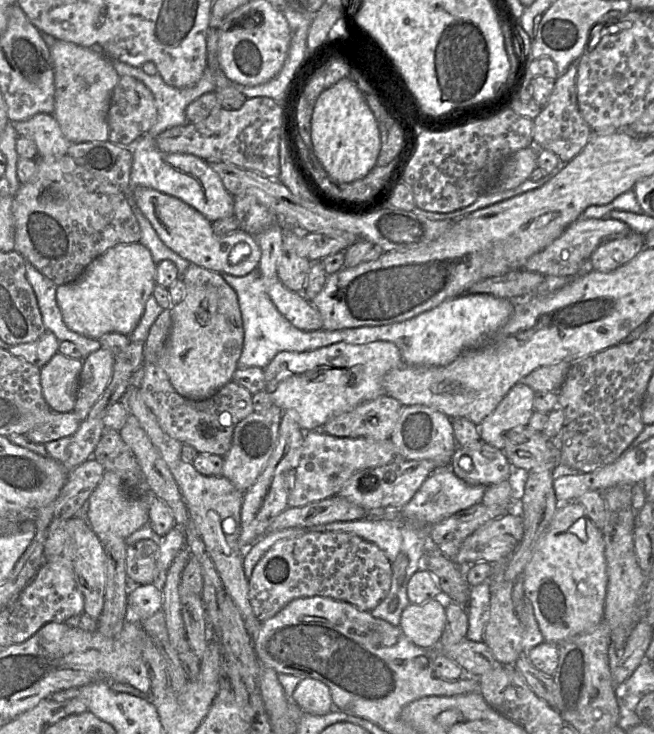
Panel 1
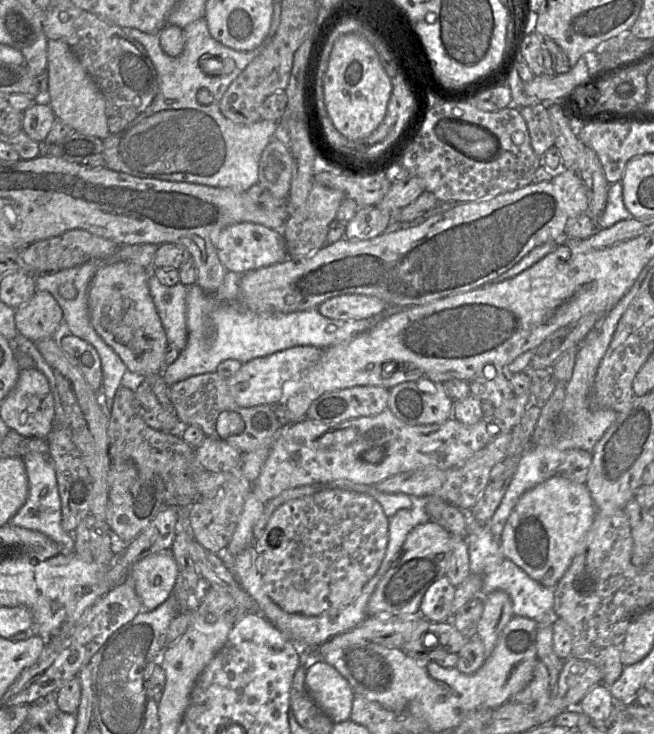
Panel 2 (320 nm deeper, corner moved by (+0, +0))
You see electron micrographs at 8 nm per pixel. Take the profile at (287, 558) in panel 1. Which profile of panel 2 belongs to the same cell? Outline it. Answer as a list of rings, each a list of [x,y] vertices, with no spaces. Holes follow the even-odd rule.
[[[326,489],[287,501],[273,512],[261,537],[253,543],[264,592],[282,610],[294,614],[317,616],[349,605],[360,595],[384,558],[388,519],[373,497],[342,489]]]

